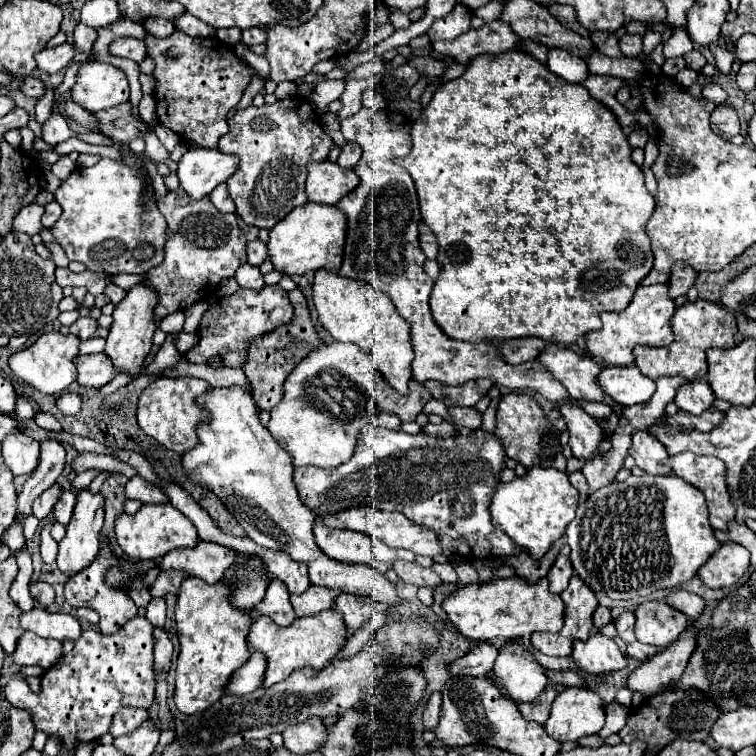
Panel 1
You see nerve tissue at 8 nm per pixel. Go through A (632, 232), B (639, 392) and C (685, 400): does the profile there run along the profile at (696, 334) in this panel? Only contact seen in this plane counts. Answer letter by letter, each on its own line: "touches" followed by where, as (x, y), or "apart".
A: apart
B: touches (643, 373)
C: touches (697, 380)

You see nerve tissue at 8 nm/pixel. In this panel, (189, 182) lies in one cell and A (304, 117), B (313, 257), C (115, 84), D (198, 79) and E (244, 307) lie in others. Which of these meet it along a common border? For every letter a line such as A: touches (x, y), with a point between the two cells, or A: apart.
A: touches (230, 154)
B: apart
C: apart
D: touches (205, 147)
E: apart

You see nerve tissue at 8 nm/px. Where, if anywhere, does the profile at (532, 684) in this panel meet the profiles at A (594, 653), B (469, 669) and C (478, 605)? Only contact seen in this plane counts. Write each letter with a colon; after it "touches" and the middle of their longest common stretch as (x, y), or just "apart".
A: apart
B: touches (495, 658)
C: touches (512, 638)

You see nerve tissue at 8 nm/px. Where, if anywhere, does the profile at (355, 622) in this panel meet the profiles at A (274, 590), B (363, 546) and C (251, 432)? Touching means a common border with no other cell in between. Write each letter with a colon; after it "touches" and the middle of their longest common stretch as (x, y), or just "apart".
A: apart
B: apart
C: touches (360, 594)

